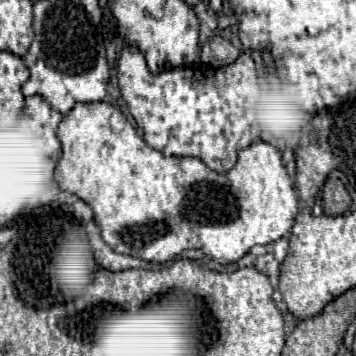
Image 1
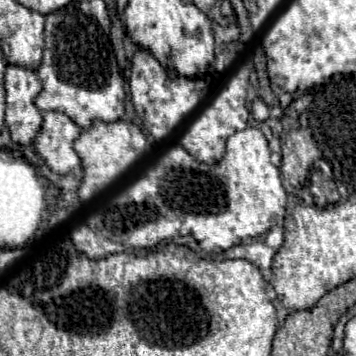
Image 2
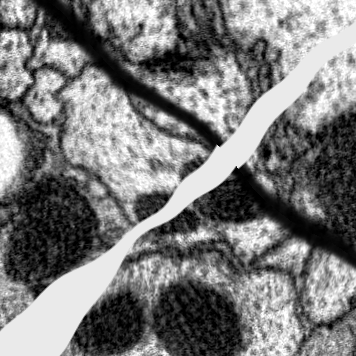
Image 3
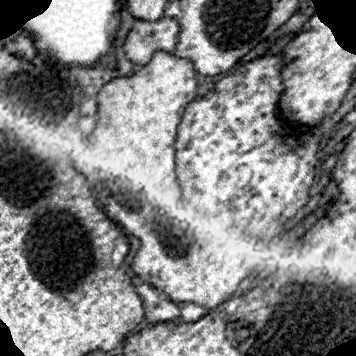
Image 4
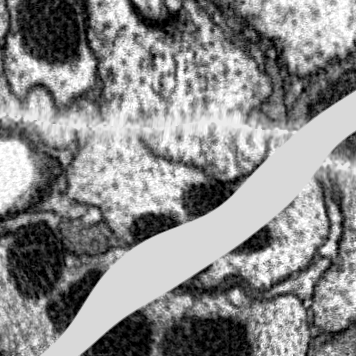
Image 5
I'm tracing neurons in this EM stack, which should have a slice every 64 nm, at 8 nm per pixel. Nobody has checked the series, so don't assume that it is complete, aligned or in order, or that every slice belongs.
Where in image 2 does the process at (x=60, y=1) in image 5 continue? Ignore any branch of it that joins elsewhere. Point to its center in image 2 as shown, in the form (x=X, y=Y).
(x=79, y=73)

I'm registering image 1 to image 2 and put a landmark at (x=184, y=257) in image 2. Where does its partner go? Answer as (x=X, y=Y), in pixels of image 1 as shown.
(x=197, y=270)

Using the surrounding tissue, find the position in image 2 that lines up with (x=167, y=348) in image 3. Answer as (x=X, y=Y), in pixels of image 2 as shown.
(x=140, y=337)

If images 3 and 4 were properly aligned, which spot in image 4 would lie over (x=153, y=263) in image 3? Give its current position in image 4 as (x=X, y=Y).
(x=79, y=191)

